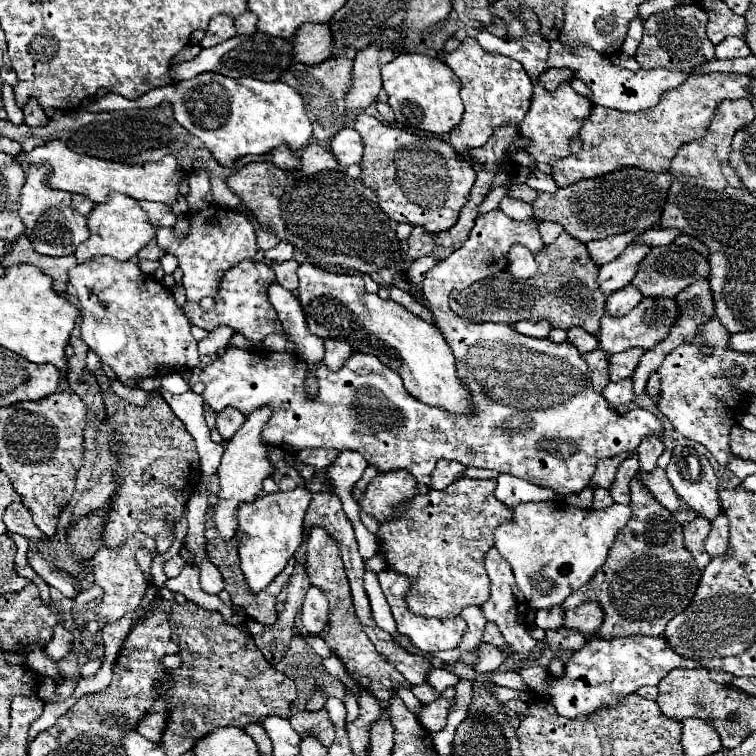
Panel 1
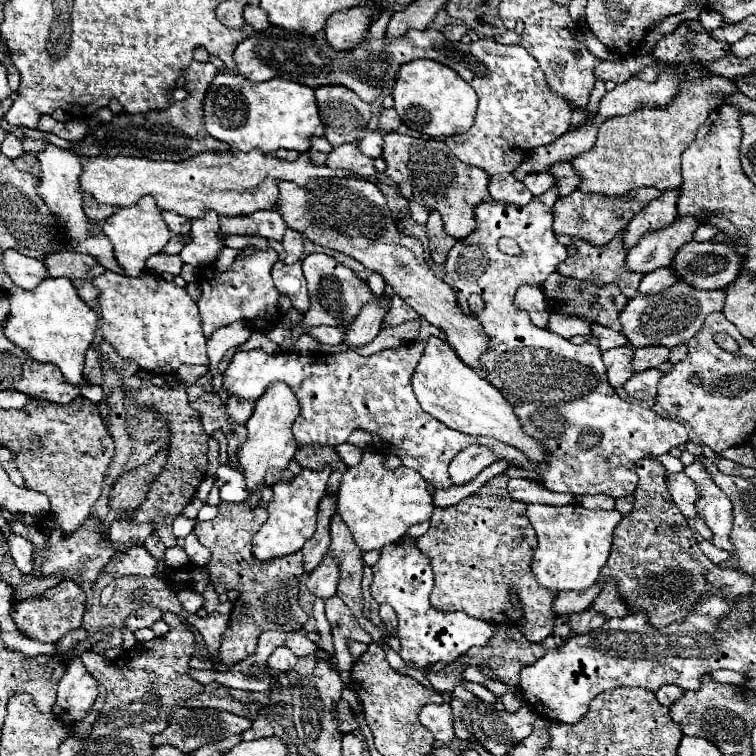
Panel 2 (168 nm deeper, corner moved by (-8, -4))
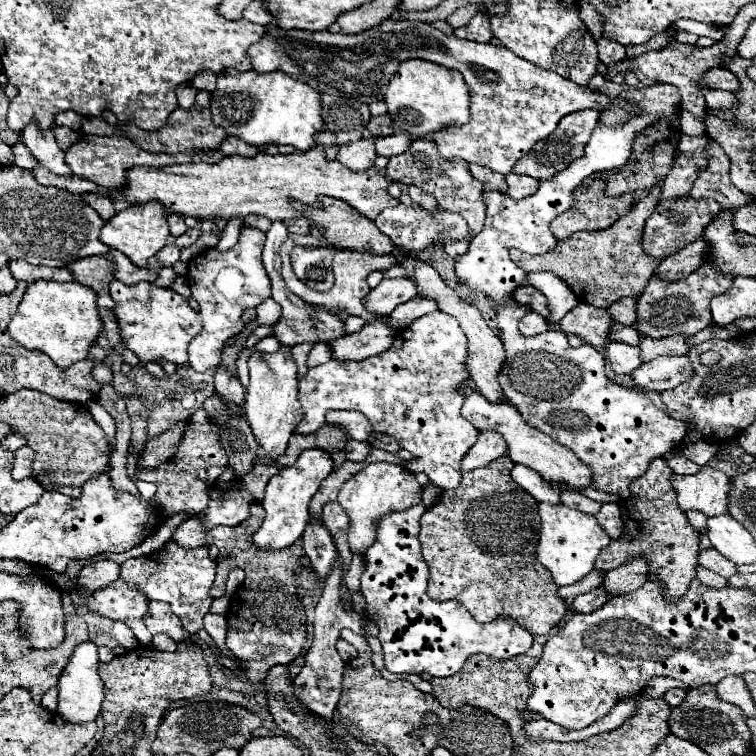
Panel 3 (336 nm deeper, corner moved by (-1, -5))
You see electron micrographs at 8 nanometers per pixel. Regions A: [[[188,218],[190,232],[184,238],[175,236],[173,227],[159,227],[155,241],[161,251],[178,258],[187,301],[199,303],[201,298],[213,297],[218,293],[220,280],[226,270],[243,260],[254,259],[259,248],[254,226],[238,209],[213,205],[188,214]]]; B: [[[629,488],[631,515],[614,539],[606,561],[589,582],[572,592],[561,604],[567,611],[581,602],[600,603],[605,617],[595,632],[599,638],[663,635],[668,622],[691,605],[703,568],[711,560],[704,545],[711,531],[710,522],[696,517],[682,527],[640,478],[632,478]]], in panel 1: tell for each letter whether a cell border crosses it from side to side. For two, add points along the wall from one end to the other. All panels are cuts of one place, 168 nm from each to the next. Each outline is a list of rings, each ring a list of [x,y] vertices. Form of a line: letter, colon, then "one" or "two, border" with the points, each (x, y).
A: one
B: two, border (683, 527), (683, 544), (691, 553), (695, 563), (702, 570)

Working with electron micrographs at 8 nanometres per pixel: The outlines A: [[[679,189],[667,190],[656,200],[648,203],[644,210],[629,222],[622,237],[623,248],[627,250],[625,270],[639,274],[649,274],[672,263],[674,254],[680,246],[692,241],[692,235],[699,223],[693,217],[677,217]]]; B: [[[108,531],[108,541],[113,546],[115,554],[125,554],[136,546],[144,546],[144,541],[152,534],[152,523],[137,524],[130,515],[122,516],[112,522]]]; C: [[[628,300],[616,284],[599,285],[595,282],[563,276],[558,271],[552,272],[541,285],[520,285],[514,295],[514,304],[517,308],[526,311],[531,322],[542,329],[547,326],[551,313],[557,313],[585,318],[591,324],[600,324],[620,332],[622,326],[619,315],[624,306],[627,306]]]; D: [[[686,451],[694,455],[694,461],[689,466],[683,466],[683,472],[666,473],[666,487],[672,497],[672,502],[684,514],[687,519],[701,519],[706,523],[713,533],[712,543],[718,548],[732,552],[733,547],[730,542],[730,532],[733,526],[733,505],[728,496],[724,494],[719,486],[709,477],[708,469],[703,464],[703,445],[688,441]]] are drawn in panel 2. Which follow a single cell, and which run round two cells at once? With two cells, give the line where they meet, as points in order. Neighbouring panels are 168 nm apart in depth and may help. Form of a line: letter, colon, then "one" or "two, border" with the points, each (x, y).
A: two, border (677, 217), (666, 228), (648, 231), (627, 251)
B: one
C: two, border (541, 285), (540, 289), (543, 293), (545, 305), (550, 313)
D: two, border (682, 472), (691, 479), (698, 491), (698, 496), (694, 502), (696, 517)

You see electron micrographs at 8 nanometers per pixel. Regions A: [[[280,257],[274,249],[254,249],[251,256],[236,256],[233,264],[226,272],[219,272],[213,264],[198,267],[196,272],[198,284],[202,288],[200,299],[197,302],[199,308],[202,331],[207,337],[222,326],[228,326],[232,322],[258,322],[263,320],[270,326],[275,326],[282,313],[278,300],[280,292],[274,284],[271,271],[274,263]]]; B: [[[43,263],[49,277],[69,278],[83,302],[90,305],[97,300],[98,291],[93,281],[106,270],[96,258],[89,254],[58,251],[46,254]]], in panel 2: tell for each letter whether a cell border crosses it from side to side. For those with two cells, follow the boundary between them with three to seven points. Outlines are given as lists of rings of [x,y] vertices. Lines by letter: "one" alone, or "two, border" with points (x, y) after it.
A: one
B: one

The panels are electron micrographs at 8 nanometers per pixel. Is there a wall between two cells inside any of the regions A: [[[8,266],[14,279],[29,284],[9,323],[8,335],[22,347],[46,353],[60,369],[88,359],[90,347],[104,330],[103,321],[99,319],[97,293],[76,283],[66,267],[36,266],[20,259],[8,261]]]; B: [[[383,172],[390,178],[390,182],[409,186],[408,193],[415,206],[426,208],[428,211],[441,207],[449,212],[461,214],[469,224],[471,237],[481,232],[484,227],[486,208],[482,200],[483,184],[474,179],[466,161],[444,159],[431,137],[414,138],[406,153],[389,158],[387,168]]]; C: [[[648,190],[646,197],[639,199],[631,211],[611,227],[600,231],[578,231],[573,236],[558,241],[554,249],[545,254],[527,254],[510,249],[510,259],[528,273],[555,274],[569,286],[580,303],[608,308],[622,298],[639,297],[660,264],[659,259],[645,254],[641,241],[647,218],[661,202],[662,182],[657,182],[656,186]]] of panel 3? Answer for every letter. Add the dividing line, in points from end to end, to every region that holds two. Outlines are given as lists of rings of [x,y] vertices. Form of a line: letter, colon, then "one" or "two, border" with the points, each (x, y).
A: two, border (73, 280), (39, 279), (29, 284)
B: two, border (409, 186), (415, 185), (428, 192), (438, 206)
C: one

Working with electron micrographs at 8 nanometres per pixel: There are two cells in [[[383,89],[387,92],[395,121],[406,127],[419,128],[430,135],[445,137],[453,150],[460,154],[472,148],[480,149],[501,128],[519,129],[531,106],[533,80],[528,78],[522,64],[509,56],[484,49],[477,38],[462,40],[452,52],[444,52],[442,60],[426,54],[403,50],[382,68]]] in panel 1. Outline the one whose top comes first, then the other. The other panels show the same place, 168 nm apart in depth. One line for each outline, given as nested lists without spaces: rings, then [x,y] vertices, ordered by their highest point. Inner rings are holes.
[[[468,37],[462,40],[458,48],[452,50],[452,52],[444,52],[441,62],[449,66],[456,73],[456,77],[459,78],[461,83],[460,97],[465,108],[461,122],[445,136],[453,150],[463,155],[472,148],[480,149],[481,146],[487,145],[488,140],[501,128],[519,129],[531,106],[533,80],[528,78],[526,70],[518,60],[488,51],[484,49],[481,43],[477,42],[477,38]]]
[[[403,50],[392,62],[384,65],[381,73],[387,103],[393,110],[395,121],[442,137],[461,122],[465,108],[460,97],[460,80],[438,57]]]

